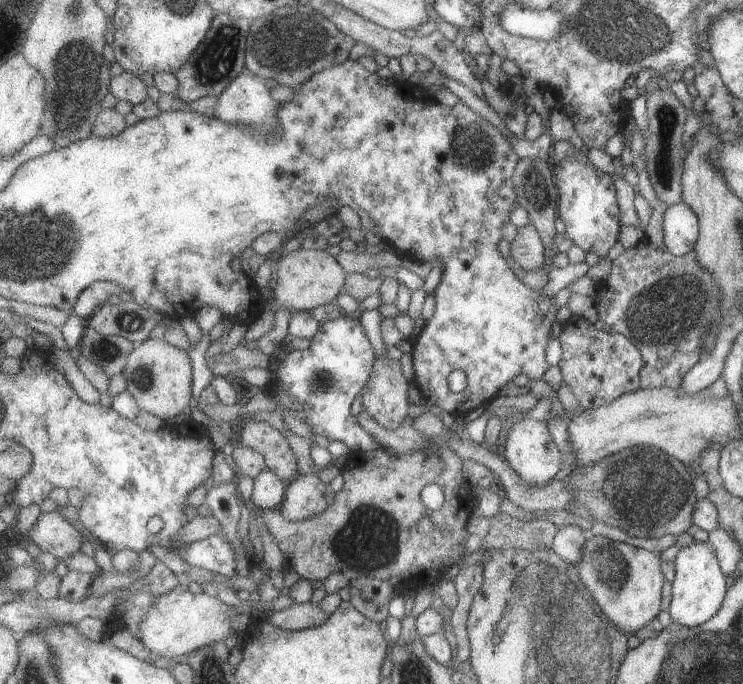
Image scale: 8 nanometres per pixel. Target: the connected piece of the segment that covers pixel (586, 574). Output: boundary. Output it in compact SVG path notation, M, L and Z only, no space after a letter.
M591 521L591 529L586 542L581 548L581 557L576 565L579 581L586 588L600 612L614 625L615 629L625 635L635 635L659 614L661 588L664 577L660 570L660 558L654 553L661 553L675 543L675 535L660 538L637 538L604 523Z

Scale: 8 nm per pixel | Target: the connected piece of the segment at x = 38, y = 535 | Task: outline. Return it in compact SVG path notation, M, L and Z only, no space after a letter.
M55 510L43 512L26 537L60 560L76 555L85 540L83 534Z

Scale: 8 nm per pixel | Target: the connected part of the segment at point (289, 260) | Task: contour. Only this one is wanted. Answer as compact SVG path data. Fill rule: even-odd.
M299 248L275 263L272 288L276 298L272 302L277 309L311 310L333 303L344 293L347 272L337 258L329 253L321 249Z

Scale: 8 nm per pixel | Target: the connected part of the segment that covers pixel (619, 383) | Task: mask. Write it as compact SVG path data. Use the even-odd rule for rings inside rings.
M571 315L563 324L558 339L562 352L556 366L559 367L563 383L576 398L581 409L598 408L624 393L640 389L643 360L639 350L625 336L599 331L593 323Z

